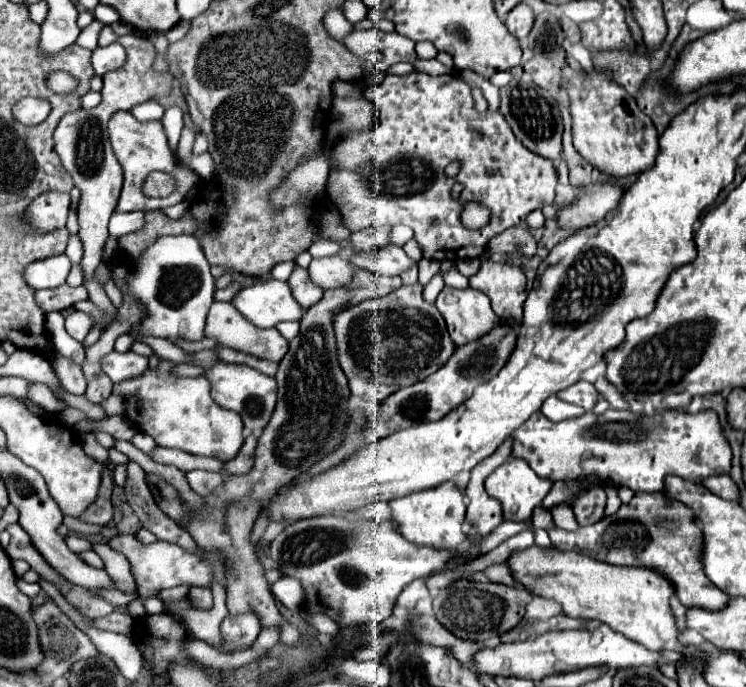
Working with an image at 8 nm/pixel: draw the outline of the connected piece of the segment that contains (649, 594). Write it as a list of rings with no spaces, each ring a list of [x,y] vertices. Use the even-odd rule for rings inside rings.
[[[540,546],[512,552],[506,564],[516,582],[534,596],[558,602],[568,618],[604,622],[612,630],[650,650],[678,650],[688,662],[692,660],[688,648],[678,642],[676,618],[670,612],[668,600],[674,596],[674,590],[668,582],[662,582],[658,574],[630,570],[630,566],[610,566],[582,552],[560,552],[556,548]]]

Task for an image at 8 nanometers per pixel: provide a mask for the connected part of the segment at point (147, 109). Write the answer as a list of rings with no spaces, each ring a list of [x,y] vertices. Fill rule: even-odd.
[[[148,100],[148,102],[142,102],[138,106],[134,106],[132,110],[134,118],[136,120],[142,120],[142,122],[150,122],[150,120],[160,120],[164,116],[164,108],[154,102],[154,100]]]

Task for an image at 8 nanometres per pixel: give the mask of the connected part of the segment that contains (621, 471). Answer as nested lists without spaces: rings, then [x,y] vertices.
[[[606,410],[604,414],[584,414],[564,422],[552,422],[542,412],[532,414],[514,434],[512,434],[512,456],[522,458],[530,468],[550,482],[568,482],[582,478],[596,478],[600,484],[626,486],[634,492],[658,492],[664,486],[666,474],[676,474],[690,482],[700,484],[702,478],[714,474],[726,474],[730,470],[730,444],[722,434],[716,412],[702,410],[698,414],[674,414],[674,412],[656,412],[652,416],[634,416],[628,412]]]

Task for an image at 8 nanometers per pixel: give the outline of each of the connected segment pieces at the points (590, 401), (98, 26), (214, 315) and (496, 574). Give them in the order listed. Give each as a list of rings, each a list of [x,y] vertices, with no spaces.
[[[578,380],[574,386],[570,386],[570,388],[562,390],[562,392],[558,392],[556,396],[562,398],[564,402],[582,406],[586,412],[592,410],[594,404],[596,404],[598,398],[600,398],[600,394],[596,392],[596,388],[594,388],[590,382],[586,382],[586,380]]]
[[[94,20],[88,28],[84,28],[84,30],[80,32],[78,44],[80,44],[82,48],[96,50],[96,48],[98,48],[98,36],[100,36],[100,30],[102,30],[102,28],[104,28],[104,24],[98,22],[98,20]]]
[[[214,302],[212,304],[208,320],[206,320],[204,336],[214,338],[218,346],[226,346],[226,348],[256,356],[260,360],[280,362],[288,350],[288,342],[282,338],[282,334],[278,334],[276,328],[260,330],[256,326],[250,326],[250,322],[246,322],[246,318],[242,318],[242,314],[238,314],[238,310],[234,310],[234,306],[230,302]]]
[[[494,564],[490,568],[484,570],[484,574],[492,580],[492,582],[504,582],[504,584],[514,584],[514,580],[510,578],[510,570],[506,570],[506,564]]]

